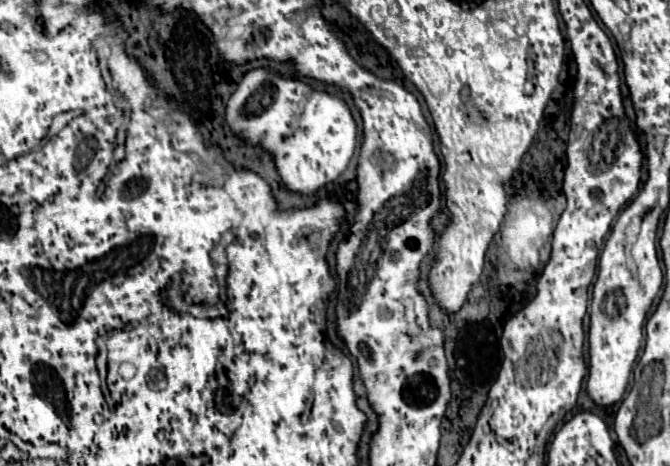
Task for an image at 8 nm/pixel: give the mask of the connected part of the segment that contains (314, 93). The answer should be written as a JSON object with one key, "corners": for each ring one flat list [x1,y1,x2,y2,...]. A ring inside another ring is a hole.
{"corners":[[270,67,252,69,242,77,228,101,226,121,250,145,262,143,274,155,284,185,304,195,332,183,346,169,356,149,358,125,344,97,278,75]]}

